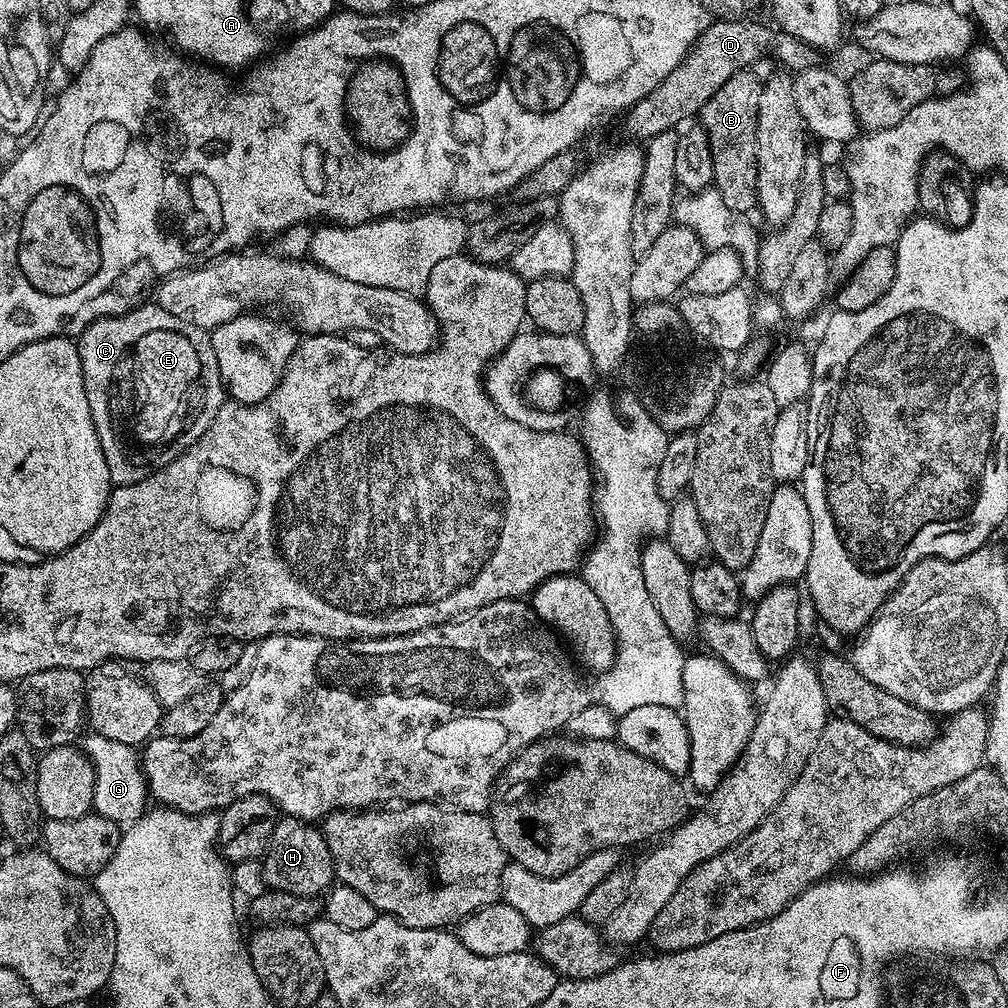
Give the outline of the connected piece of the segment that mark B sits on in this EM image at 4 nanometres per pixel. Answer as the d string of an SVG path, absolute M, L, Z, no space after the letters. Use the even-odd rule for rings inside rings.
M750 70L733 74L700 109L698 122L709 138L713 155L712 184L722 194L722 202L730 210L751 213L756 202L756 127L758 126L758 98L762 98L762 81Z

